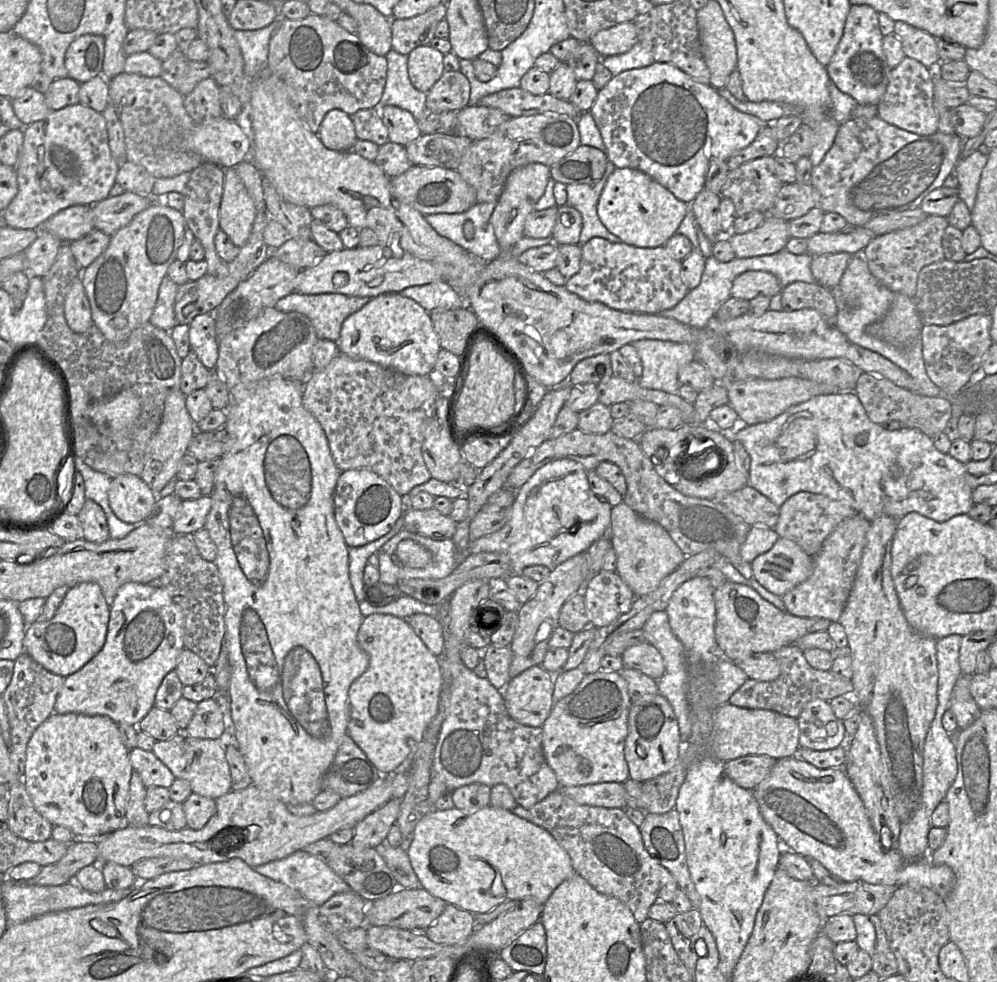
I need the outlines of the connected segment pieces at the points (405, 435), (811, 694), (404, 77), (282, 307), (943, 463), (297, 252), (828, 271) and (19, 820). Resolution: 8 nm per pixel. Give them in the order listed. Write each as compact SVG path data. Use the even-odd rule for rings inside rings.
M338 353L323 369L314 369L304 385L302 403L322 426L333 460L343 472L367 469L385 479L401 496L431 478L423 460L423 422L433 413L439 390L428 375L406 375L373 362L352 359Z
M797 645L782 647L772 653L780 664L780 676L769 682L749 679L730 697L728 703L745 709L772 710L797 719L805 706L813 700L830 701L838 696L852 696L854 687L851 679L838 676L831 670L822 671L811 667L803 651Z
M395 50L386 54L387 78L384 91L376 110L387 105L408 110L420 122L428 113L426 108L427 94L417 90L411 83L408 74L408 55Z
M292 292L281 298L275 307L281 312L298 312L305 315L312 323L319 339L337 342L343 321L370 300L370 297L338 293L306 295Z
M856 392L817 395L791 406L769 421L739 424L730 437L740 441L750 456L748 485L778 507L801 491L844 502L869 521L882 515L899 520L908 513L917 512L935 521L945 522L956 515L967 514L974 506L973 489L965 480L965 464L940 452L934 446L933 439L918 429L890 431L884 425L872 422ZM861 433L868 435L864 446L855 442Z
M290 238L279 248L271 250L269 257L277 258L299 271L313 266L327 254L312 239Z
M846 252L812 256L811 271L817 283L828 289L837 287L851 257Z
M23 780L9 787L8 818L9 829L17 836L33 842L51 838L53 825L33 806Z

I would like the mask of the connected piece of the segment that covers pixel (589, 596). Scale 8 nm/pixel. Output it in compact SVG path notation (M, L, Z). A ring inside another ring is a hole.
M599 571L582 590L589 623L595 628L607 626L627 613L636 596L616 572Z

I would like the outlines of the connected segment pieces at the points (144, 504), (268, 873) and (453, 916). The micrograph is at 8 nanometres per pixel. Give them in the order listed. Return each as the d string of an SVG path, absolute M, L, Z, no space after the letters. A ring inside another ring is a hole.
M123 474L112 479L108 499L118 519L139 525L152 512L158 495L153 493L140 476Z
M300 850L286 858L259 865L254 870L271 880L283 883L299 892L311 906L320 907L332 896L352 891L351 887L338 876L326 861Z
M448 904L424 934L433 942L456 945L465 941L475 929L475 917L467 910Z

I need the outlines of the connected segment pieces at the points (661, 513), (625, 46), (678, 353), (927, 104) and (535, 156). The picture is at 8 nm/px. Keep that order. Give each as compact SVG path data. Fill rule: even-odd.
M579 428L555 439L548 439L520 461L510 473L506 487L514 491L542 466L553 460L568 458L580 463L586 471L594 470L600 462L616 464L622 471L627 491L623 502L645 519L661 525L685 556L706 549L716 550L747 580L753 576L751 563L743 561L740 549L750 526L717 500L686 496L668 484L655 470L651 460L640 448L637 439L626 439L608 431L605 434L587 434Z
M631 21L600 30L588 42L601 57L607 57L626 53L637 41L637 28Z
M642 339L632 343L642 364L638 384L642 388L677 394L679 369L694 360L694 347L688 343Z
M906 56L890 71L886 91L877 104L877 115L891 125L918 135L938 132L939 118L934 106L934 77L935 69Z
M543 113L510 117L491 136L473 141L456 171L475 189L477 203L497 201L507 177L514 169L531 163L551 167L579 145L577 121L568 115Z

